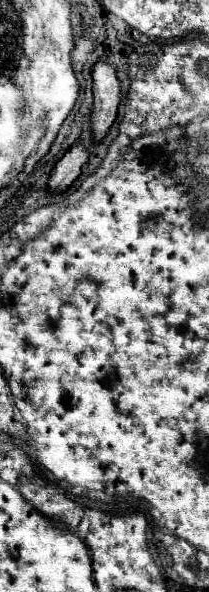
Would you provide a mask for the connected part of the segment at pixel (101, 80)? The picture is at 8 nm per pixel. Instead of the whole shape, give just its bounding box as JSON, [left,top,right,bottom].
[91,60,121,142]

